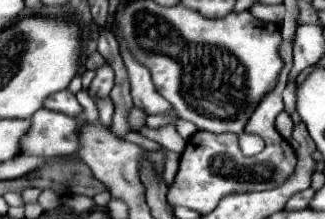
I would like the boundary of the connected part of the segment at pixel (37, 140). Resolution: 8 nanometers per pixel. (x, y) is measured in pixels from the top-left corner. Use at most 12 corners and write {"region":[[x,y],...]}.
{"region":[[37,110],[21,154],[69,156],[79,148],[73,116]]}

